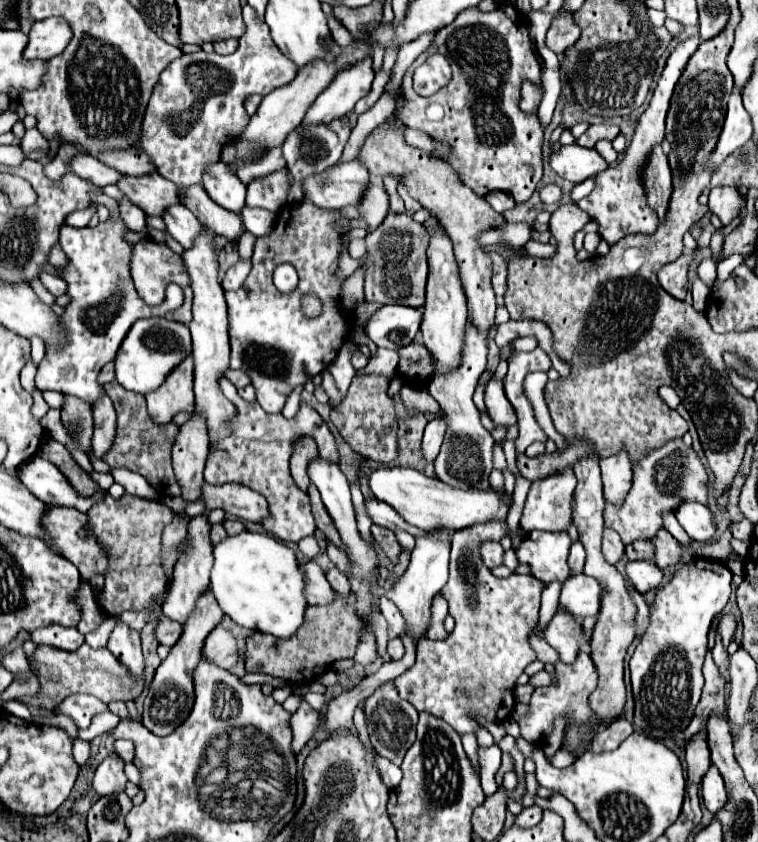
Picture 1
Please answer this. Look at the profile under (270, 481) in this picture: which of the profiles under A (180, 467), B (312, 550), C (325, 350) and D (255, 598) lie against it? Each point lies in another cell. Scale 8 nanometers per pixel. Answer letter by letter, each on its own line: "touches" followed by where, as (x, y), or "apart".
A: touches (204, 466)
B: touches (305, 537)
C: touches (266, 410)
D: touches (276, 537)

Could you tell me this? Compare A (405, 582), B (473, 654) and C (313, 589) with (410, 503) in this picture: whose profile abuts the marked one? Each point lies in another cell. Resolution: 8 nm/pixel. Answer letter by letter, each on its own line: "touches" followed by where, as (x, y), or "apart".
A: touches (440, 529)
B: touches (480, 523)
C: apart

